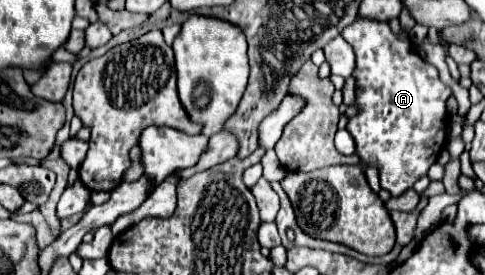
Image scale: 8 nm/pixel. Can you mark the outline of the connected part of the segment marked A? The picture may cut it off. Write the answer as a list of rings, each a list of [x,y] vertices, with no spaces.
[[[355,19],[349,27],[341,31],[341,35],[349,45],[353,45],[353,51],[357,55],[357,67],[353,75],[357,77],[357,107],[361,109],[359,115],[349,119],[347,131],[355,139],[361,163],[377,167],[381,177],[381,187],[387,189],[393,197],[397,197],[405,189],[413,187],[413,183],[419,177],[427,175],[439,151],[445,147],[447,143],[445,101],[451,95],[451,89],[447,89],[441,83],[437,69],[427,61],[423,61],[409,45],[409,41],[401,41],[395,37],[395,33],[389,29],[387,23]]]

